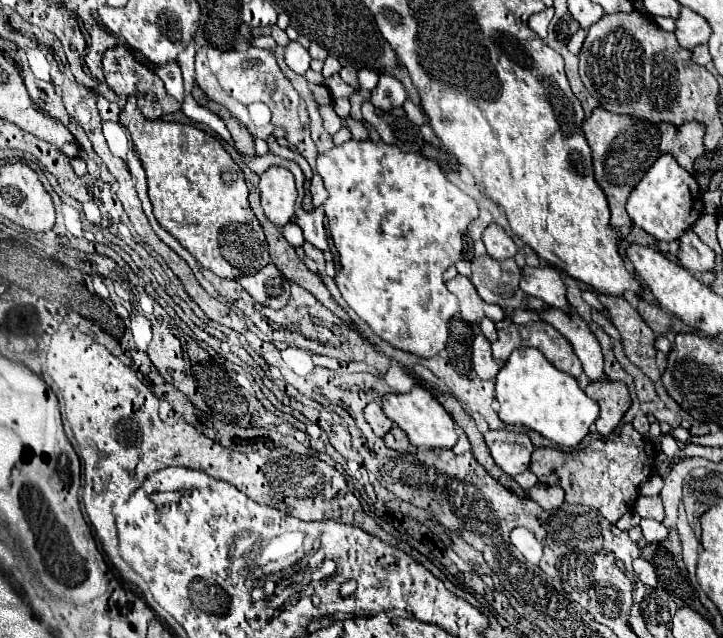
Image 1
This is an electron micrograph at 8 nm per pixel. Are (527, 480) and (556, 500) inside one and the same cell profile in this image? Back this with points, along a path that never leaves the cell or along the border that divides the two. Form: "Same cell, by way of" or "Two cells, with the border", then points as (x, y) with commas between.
Two cells, with the border (527, 493), (530, 492), (530, 490), (533, 489), (533, 487), (536, 487), (538, 482)

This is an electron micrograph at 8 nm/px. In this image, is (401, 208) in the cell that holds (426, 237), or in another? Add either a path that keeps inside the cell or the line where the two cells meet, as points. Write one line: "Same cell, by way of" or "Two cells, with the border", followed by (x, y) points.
Same cell, by way of (415, 221)

